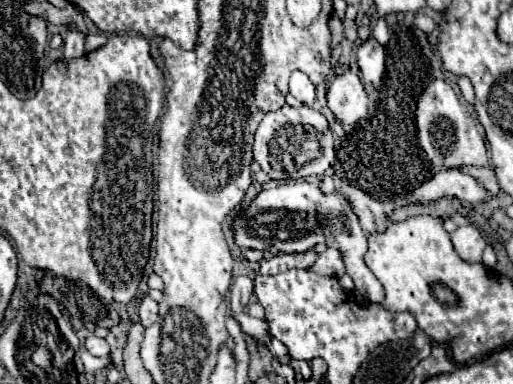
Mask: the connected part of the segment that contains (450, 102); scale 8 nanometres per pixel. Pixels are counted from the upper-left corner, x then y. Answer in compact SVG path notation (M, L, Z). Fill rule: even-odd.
M434 79L424 89L424 93L418 99L416 105L416 129L418 129L418 143L428 155L430 163L436 167L464 167L464 165L490 165L484 139L480 137L476 129L474 117L468 113L466 105L460 101L460 97L454 93L454 89Z

